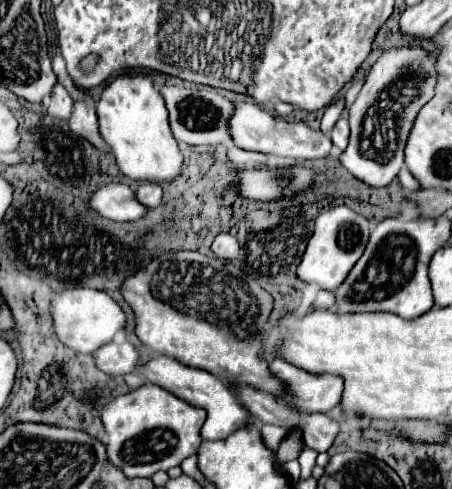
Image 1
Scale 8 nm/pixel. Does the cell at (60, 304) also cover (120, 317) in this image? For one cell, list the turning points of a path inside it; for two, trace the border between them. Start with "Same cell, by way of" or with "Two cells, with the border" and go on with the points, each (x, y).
Same cell, by way of (90, 310)

